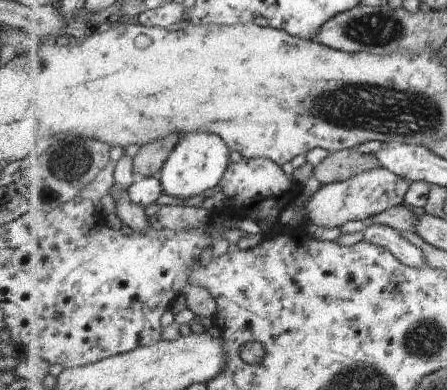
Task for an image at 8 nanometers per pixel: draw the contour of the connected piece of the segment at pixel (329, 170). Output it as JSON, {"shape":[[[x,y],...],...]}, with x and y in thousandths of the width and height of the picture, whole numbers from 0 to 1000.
{"shape":[[[772,382],[736,395],[707,428],[702,451],[718,472],[772,464],[817,436],[855,428],[837,395],[812,395],[803,385]]]}

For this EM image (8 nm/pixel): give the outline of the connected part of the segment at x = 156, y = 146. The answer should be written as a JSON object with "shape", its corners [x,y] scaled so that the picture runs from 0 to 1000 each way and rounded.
{"shape":[[[383,344],[351,364],[338,364],[313,374],[313,385],[300,405],[295,423],[304,454],[338,454],[360,441],[383,400],[383,390],[396,379],[405,349]]]}

